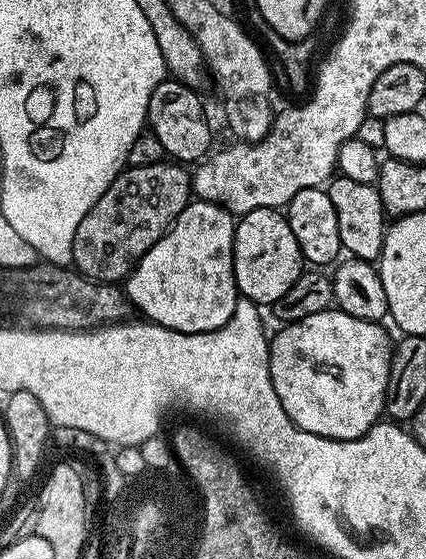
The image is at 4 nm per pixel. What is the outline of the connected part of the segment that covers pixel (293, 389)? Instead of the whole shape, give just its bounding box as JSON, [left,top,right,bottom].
[269,307,395,440]

